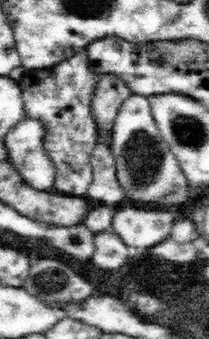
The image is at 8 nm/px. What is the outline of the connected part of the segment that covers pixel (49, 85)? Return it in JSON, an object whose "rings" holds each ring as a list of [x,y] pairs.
{"rings":[[[83,49],[81,54],[50,68],[26,70],[18,80],[25,105],[23,118],[41,120],[48,132],[45,151],[57,169],[53,191],[76,197],[85,195],[90,187],[93,176],[91,152],[99,142],[96,124],[90,115],[90,100],[101,76],[91,68],[90,54]]]}

